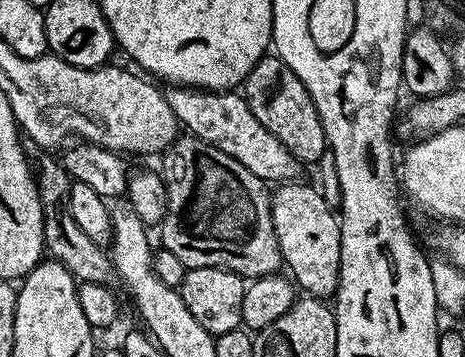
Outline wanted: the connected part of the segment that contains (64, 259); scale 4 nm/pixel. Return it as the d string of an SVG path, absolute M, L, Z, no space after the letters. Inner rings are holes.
M41 153L36 160L32 160L33 177L37 180L39 201L43 205L43 237L45 238L45 251L56 262L61 263L71 272L74 280L81 283L100 283L109 285L115 279L112 258L107 254L106 248L100 243L91 241L83 229L71 217L71 189L74 185L67 173L64 162L60 158L52 159L52 154Z

